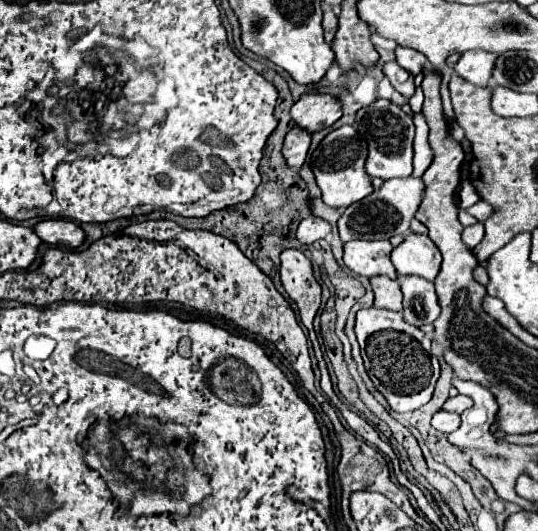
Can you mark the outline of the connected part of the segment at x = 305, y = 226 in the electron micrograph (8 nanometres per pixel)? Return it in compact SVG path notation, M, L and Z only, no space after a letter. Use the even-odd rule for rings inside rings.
M310 215L310 217L306 217L306 219L300 223L300 227L298 227L298 231L296 231L296 239L298 239L300 243L304 243L304 245L312 245L314 241L324 239L330 231L332 231L332 227L330 227L328 221Z

